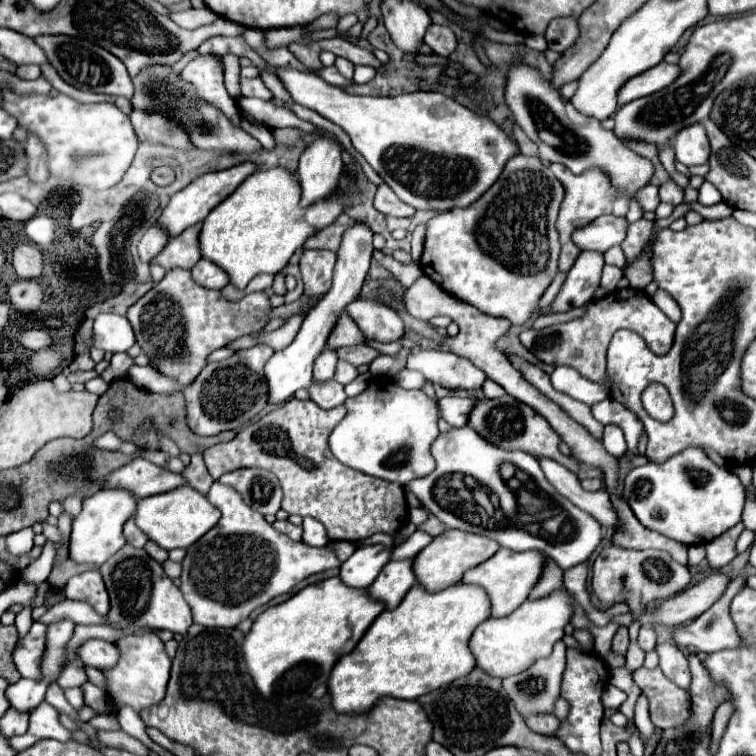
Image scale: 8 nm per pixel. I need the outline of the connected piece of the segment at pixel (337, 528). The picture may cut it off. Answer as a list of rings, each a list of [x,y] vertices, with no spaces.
[[[287,400],[237,432],[231,442],[207,448],[207,470],[217,480],[221,474],[237,468],[265,468],[281,480],[285,492],[283,510],[287,514],[313,516],[327,528],[331,540],[355,542],[385,532],[395,536],[397,542],[407,516],[403,486],[353,470],[335,460],[329,450],[329,434],[345,414],[345,406],[323,410],[313,400]]]

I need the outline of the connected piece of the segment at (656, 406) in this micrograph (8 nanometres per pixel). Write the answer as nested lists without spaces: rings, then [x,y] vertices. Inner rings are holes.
[[[657,383],[650,384],[642,393],[642,404],[650,416],[655,420],[667,422],[673,416],[673,404],[669,398],[669,392],[664,386],[657,386]]]

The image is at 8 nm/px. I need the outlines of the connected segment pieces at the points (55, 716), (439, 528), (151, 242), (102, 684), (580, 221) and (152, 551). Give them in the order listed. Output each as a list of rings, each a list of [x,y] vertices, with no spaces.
[[[43,700],[43,704],[39,704],[39,708],[29,712],[29,730],[23,736],[13,736],[9,738],[11,746],[15,750],[23,750],[29,748],[31,744],[39,742],[39,740],[59,740],[59,742],[67,742],[71,740],[71,732],[59,722],[59,710],[55,710],[49,702]]]
[[[429,514],[429,520],[427,520],[425,524],[421,524],[419,530],[425,530],[425,532],[431,534],[431,536],[439,536],[439,534],[445,530],[445,524],[441,524],[433,514]]]
[[[153,224],[153,226],[143,234],[143,238],[141,238],[139,246],[137,246],[141,260],[143,260],[143,262],[149,262],[151,258],[155,258],[155,256],[163,250],[163,246],[167,244],[167,240],[169,240],[167,230],[165,230],[163,226],[159,226],[159,224]]]
[[[87,668],[87,676],[89,676],[89,682],[93,682],[95,686],[99,686],[103,692],[107,692],[107,680],[105,680],[105,674],[101,670]]]
[[[551,164],[550,170],[563,182],[565,186],[565,198],[559,210],[559,218],[557,218],[557,232],[559,232],[559,242],[561,242],[561,256],[559,256],[559,272],[567,272],[573,262],[577,260],[577,256],[581,254],[581,250],[571,242],[571,234],[577,228],[587,226],[591,220],[605,216],[605,214],[627,214],[627,198],[619,196],[617,190],[611,186],[609,178],[599,170],[599,168],[589,168],[587,172],[575,176],[571,174],[567,168],[563,168],[563,164]]]
[[[151,540],[145,544],[145,552],[147,552],[155,562],[159,562],[159,564],[163,564],[163,562],[167,560],[167,550],[155,546],[155,542],[151,542]]]

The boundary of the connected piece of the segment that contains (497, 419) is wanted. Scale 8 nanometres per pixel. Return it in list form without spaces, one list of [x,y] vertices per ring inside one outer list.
[[[509,394],[495,398],[495,400],[485,400],[485,398],[475,400],[475,408],[471,410],[467,426],[479,432],[479,436],[483,436],[489,444],[495,444],[503,450],[523,450],[535,458],[549,458],[549,460],[559,462],[565,468],[571,468],[571,472],[575,474],[579,474],[581,470],[581,464],[575,458],[559,452],[561,438],[553,428],[549,428],[547,420],[539,416],[531,406],[515,400]]]

